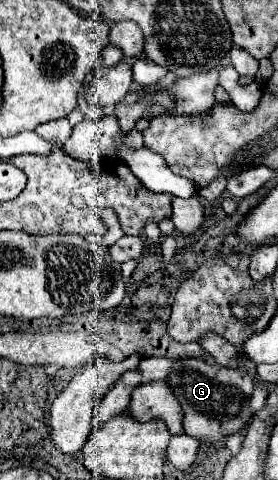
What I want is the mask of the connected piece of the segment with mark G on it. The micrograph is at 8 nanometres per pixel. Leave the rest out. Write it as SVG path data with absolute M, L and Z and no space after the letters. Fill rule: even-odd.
M184 358L178 360L170 374L166 376L168 386L172 388L176 400L184 410L184 430L188 436L206 442L222 442L226 436L244 432L252 412L250 412L250 396L252 396L252 378L242 366L210 366L204 360Z

